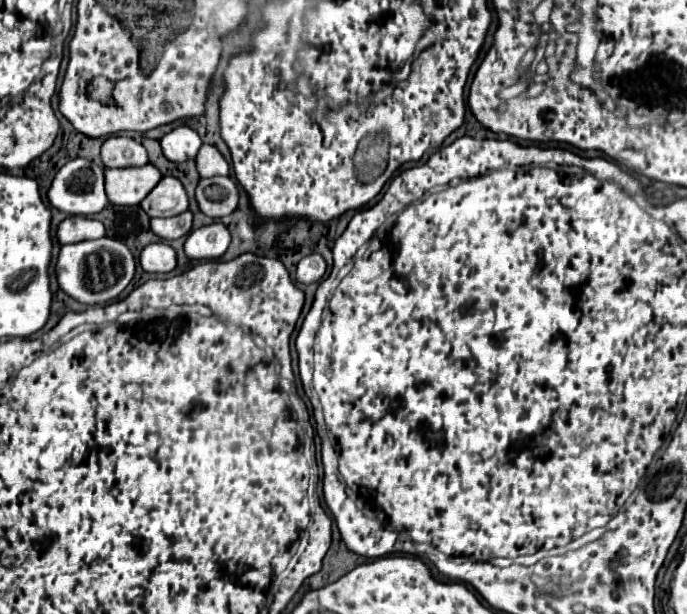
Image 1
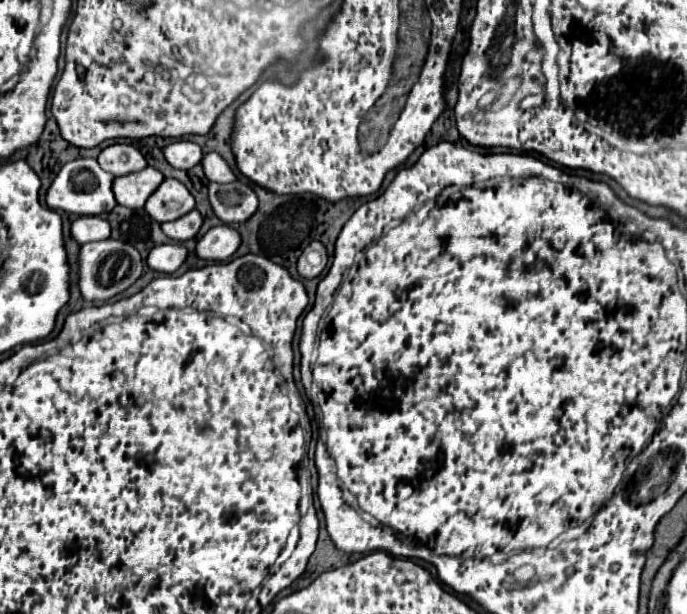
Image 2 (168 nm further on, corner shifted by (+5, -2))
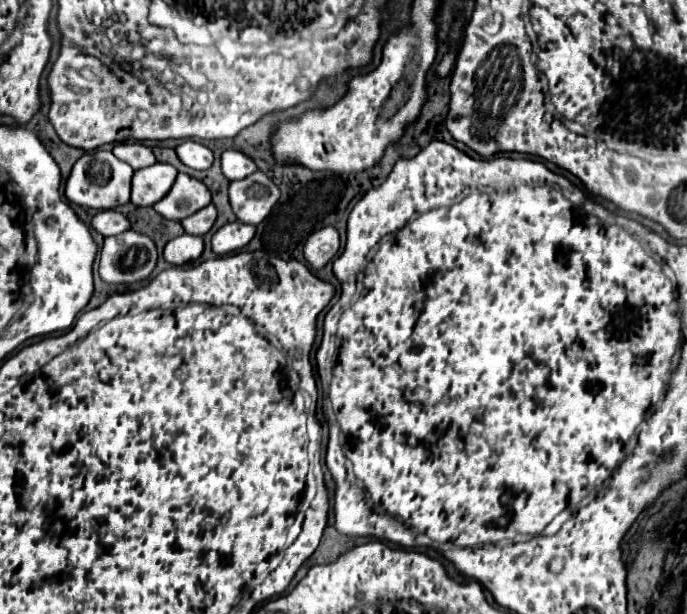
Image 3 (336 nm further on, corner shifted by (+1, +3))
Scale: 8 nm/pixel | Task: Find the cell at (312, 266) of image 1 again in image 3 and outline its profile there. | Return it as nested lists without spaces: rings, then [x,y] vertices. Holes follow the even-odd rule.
[[[325,226],[313,232],[305,242],[305,260],[313,268],[323,268],[339,250],[339,232],[333,226]]]

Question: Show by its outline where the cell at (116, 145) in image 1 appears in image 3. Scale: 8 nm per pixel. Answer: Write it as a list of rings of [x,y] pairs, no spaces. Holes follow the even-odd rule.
[[[125,142],[125,144],[117,144],[113,148],[113,154],[125,162],[129,162],[133,166],[133,170],[139,170],[139,168],[147,168],[147,166],[153,166],[157,162],[155,154],[151,148],[143,146],[141,142]]]

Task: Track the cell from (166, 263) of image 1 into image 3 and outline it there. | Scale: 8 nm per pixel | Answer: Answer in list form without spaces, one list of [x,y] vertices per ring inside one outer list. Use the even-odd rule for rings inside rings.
[[[181,234],[177,238],[173,238],[167,246],[165,246],[165,260],[175,264],[175,266],[183,266],[187,262],[193,262],[201,256],[203,252],[203,238],[201,236],[191,236],[191,234]]]

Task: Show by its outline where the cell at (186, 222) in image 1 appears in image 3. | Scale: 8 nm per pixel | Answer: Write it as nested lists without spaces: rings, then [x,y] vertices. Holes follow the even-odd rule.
[[[209,204],[203,210],[195,212],[193,216],[187,216],[181,224],[183,224],[187,234],[203,236],[203,234],[207,234],[211,230],[211,226],[215,224],[215,218],[217,218],[217,208],[213,204]]]

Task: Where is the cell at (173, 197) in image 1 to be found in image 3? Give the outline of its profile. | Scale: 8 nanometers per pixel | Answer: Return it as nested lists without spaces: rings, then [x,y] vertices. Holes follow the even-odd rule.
[[[179,174],[169,194],[161,198],[153,208],[169,220],[183,220],[207,204],[211,204],[209,188],[189,174]]]

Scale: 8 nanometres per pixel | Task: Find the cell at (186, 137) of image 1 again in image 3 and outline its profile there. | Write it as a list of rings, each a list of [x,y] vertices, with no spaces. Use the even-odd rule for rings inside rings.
[[[185,140],[185,142],[179,144],[175,150],[177,150],[179,160],[181,160],[185,166],[193,168],[193,170],[209,170],[209,168],[213,166],[215,156],[213,156],[213,152],[211,152],[207,146],[203,146],[201,142]]]

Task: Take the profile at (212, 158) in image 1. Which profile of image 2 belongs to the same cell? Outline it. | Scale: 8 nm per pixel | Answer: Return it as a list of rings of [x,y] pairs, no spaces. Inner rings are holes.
[[[215,151],[203,155],[201,165],[203,165],[203,173],[205,173],[205,177],[209,181],[215,181],[215,183],[231,183],[231,181],[235,181],[235,175],[233,175],[231,167]]]

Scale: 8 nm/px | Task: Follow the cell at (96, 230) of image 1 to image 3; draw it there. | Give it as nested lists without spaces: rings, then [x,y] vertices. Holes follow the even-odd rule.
[[[103,210],[103,212],[99,212],[99,214],[93,216],[93,226],[103,236],[117,236],[117,234],[129,230],[131,222],[121,212]]]

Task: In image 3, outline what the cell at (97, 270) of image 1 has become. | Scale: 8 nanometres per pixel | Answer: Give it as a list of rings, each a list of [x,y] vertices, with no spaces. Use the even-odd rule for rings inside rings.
[[[127,230],[119,236],[109,236],[105,238],[103,244],[103,252],[101,252],[101,264],[99,264],[99,274],[105,282],[111,284],[129,284],[129,282],[139,282],[145,280],[153,268],[157,264],[157,248],[153,244],[153,240],[149,240],[149,236]]]

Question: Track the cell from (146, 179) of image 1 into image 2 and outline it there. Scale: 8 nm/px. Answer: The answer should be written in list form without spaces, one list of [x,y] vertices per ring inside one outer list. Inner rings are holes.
[[[145,167],[143,171],[137,171],[131,175],[115,177],[113,181],[115,199],[119,205],[125,205],[129,209],[141,209],[147,197],[159,187],[163,179],[165,177],[153,167]]]

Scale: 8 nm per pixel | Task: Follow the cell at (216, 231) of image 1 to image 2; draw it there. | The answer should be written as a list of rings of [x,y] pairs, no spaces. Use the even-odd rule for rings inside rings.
[[[229,225],[211,227],[195,245],[195,253],[207,261],[225,261],[229,259],[241,243],[241,237]]]

